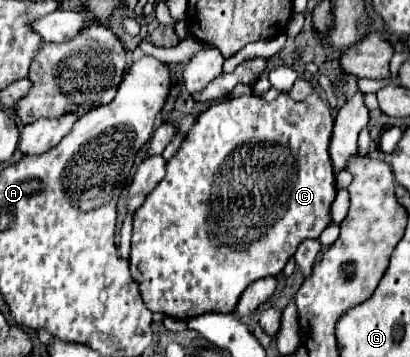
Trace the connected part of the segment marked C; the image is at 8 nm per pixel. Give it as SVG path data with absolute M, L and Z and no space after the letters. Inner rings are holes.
M313 92L307 102L295 102L285 94L281 94L281 98L275 98L271 102L259 100L253 94L241 96L241 98L227 98L227 100L219 102L217 106L209 106L203 114L199 114L195 124L187 132L185 140L181 142L179 150L167 162L165 178L155 186L155 190L149 194L147 202L133 216L133 238L131 238L129 262L131 262L131 272L133 272L135 282L139 282L139 286L141 286L143 302L147 304L147 308L151 312L161 312L161 314L173 316L177 320L189 320L189 318L205 314L205 312L229 314L235 310L239 296L251 282L255 282L257 278L265 278L265 276L277 276L285 268L287 260L295 254L297 246L303 240L307 240L307 238L317 240L321 236L321 232L331 224L331 204L337 194L335 174L333 174L329 150L327 150L331 132L333 132L333 116L317 92Z

